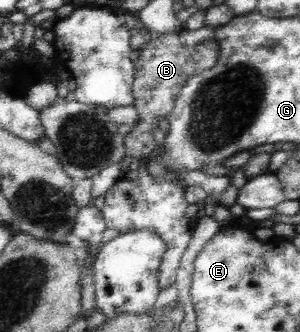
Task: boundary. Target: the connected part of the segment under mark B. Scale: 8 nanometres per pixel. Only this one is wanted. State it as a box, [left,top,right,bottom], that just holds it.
[125,31,219,159]

